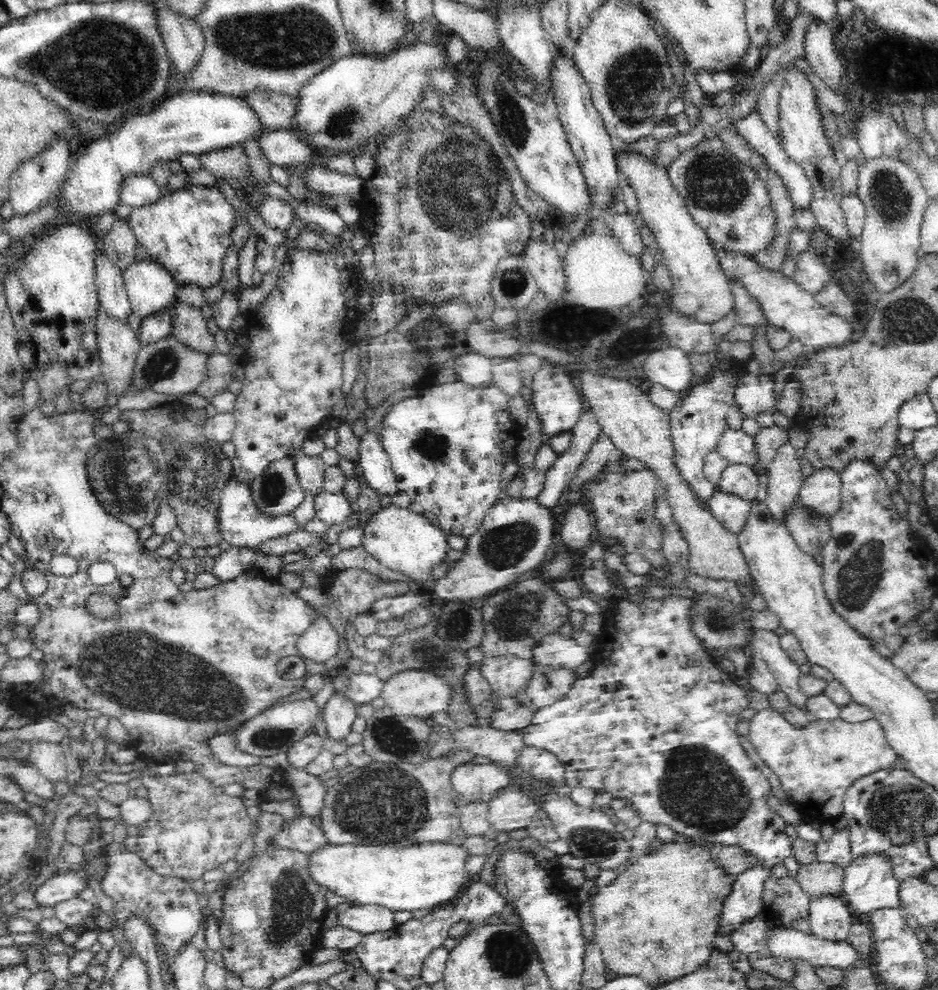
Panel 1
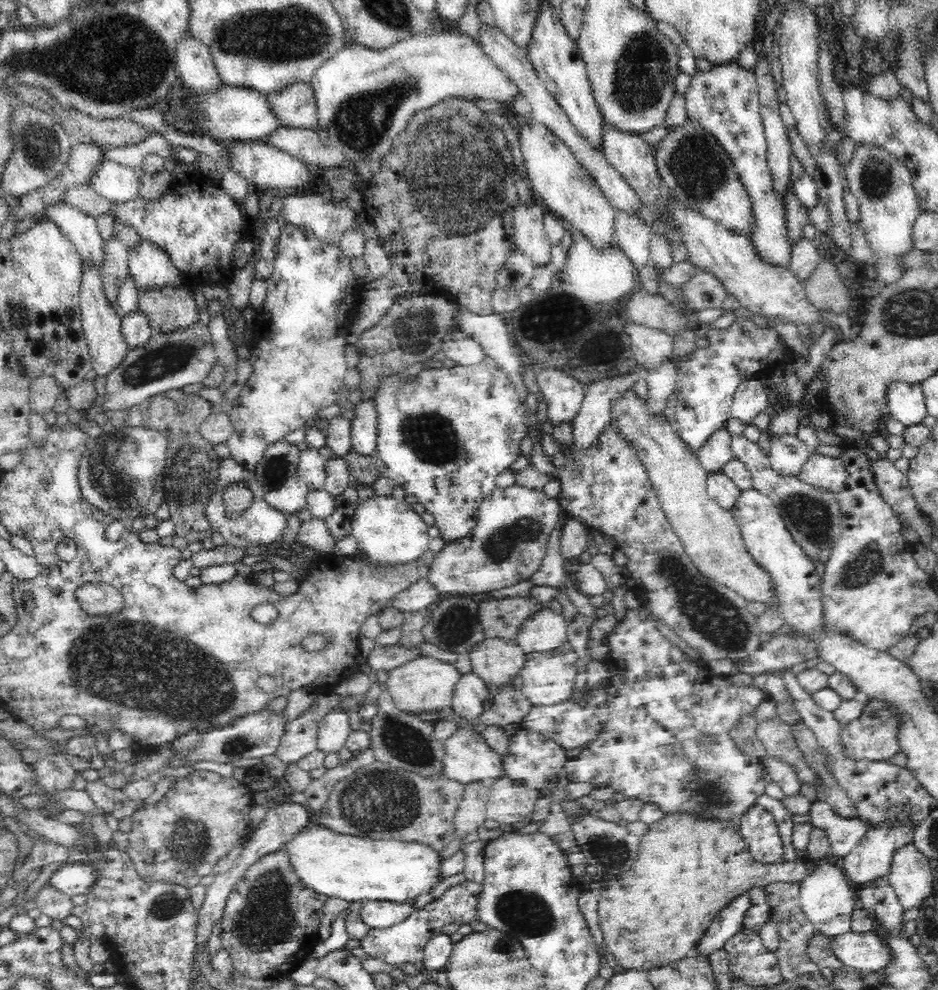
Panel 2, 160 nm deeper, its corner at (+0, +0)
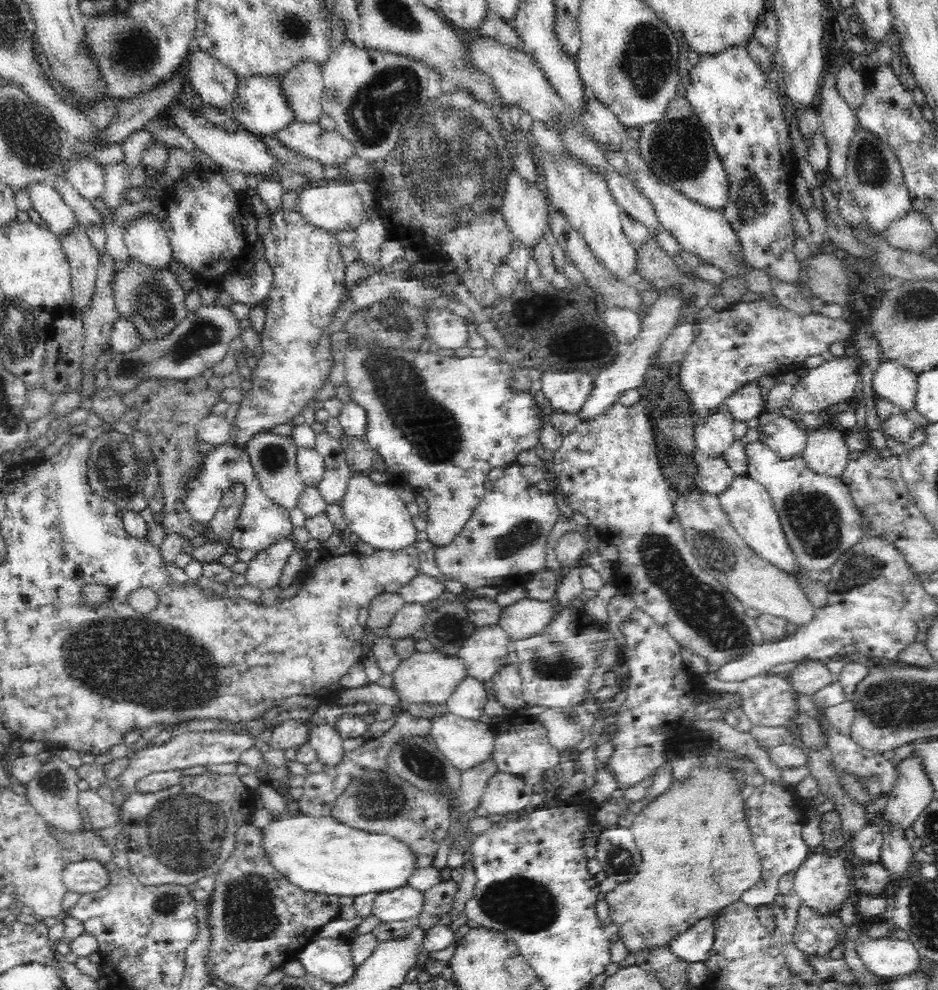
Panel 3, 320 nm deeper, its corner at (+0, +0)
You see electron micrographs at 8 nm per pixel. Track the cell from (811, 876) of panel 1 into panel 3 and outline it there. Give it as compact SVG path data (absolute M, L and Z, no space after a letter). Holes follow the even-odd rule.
M716 768L714 772L702 772L702 774L696 778L696 784L688 784L688 788L676 788L676 786L674 786L674 790L670 790L668 794L664 794L664 796L656 798L654 802L650 802L650 804L641 807L641 811L636 815L636 818L634 818L630 830L633 832L637 847L640 849L641 863L637 871L628 880L625 880L623 883L618 883L612 891L605 894L604 902L606 902L608 908L610 908L607 923L612 923L616 926L620 942L626 946L628 954L634 956L635 959L645 953L653 952L655 949L670 947L678 939L678 936L686 934L694 924L698 924L698 922L704 920L704 918L714 916L714 914L719 913L722 908L726 908L726 906L730 906L730 904L741 900L744 892L750 890L750 888L762 880L762 863L753 847L753 840L751 839L751 832L749 831L748 821L746 819L746 808L744 808L745 801L741 796L736 796L732 790L736 790L739 794L739 788L737 788L737 784L733 782L733 778L729 776L729 772L727 772L725 768Z

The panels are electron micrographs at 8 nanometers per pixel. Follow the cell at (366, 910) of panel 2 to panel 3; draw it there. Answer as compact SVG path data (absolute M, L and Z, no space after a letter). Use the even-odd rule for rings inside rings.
M406 886L376 895L371 911L378 922L400 922L416 916L423 904L423 893Z

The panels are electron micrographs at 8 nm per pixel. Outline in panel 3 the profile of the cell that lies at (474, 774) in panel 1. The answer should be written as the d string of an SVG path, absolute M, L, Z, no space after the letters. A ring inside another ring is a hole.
M447 711L441 716L431 718L435 746L446 756L448 762L458 771L466 772L493 760L496 735L492 725L480 720L465 719Z

